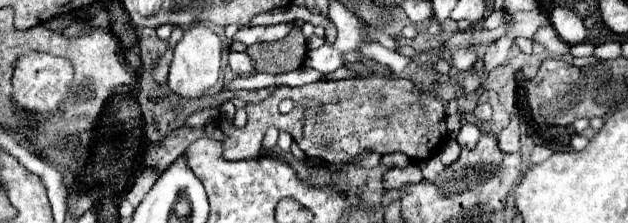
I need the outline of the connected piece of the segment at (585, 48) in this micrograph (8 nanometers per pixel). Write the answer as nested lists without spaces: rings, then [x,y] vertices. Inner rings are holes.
[[[580,42],[580,44],[574,44],[572,48],[570,48],[570,54],[572,56],[578,56],[578,58],[586,58],[586,56],[592,56],[594,54],[594,44],[590,44],[590,42]]]

